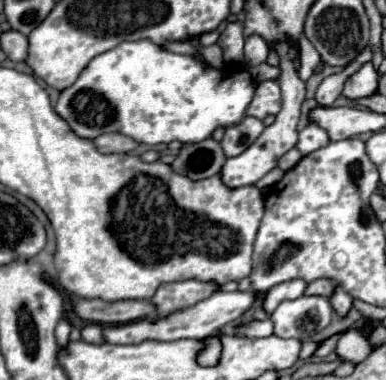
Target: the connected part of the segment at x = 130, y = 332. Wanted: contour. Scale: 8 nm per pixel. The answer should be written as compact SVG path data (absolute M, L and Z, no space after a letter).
M217 292L205 302L197 302L197 306L189 306L185 310L177 310L165 318L145 318L139 322L129 322L129 324L119 324L119 326L105 326L103 336L109 344L137 344L145 340L159 340L159 342L173 342L181 338L207 338L217 334L221 328L227 324L239 320L239 316L255 302L253 292Z

